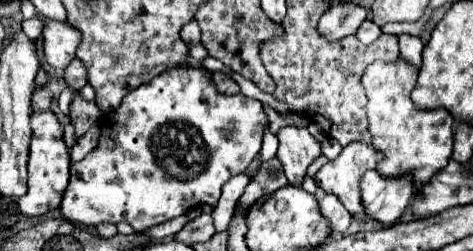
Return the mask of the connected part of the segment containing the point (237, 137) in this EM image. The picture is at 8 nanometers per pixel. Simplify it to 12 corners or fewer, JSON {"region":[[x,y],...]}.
{"region":[[169,69],[103,119],[59,213],[143,231],[261,151],[261,101]]}

